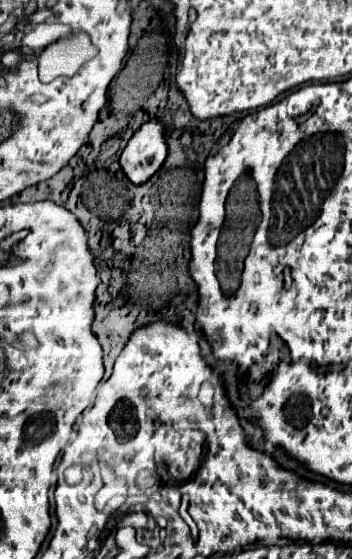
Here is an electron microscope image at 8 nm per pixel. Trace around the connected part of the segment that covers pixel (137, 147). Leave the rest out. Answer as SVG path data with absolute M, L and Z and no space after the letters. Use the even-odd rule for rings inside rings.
M159 119L145 121L129 139L125 151L121 153L121 167L131 183L145 183L167 157L167 127Z

